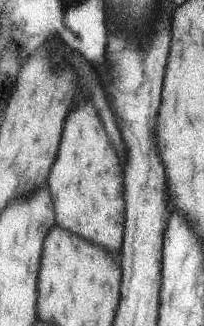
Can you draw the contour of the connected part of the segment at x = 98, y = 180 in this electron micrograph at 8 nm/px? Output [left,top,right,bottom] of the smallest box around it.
[45,100,125,253]

